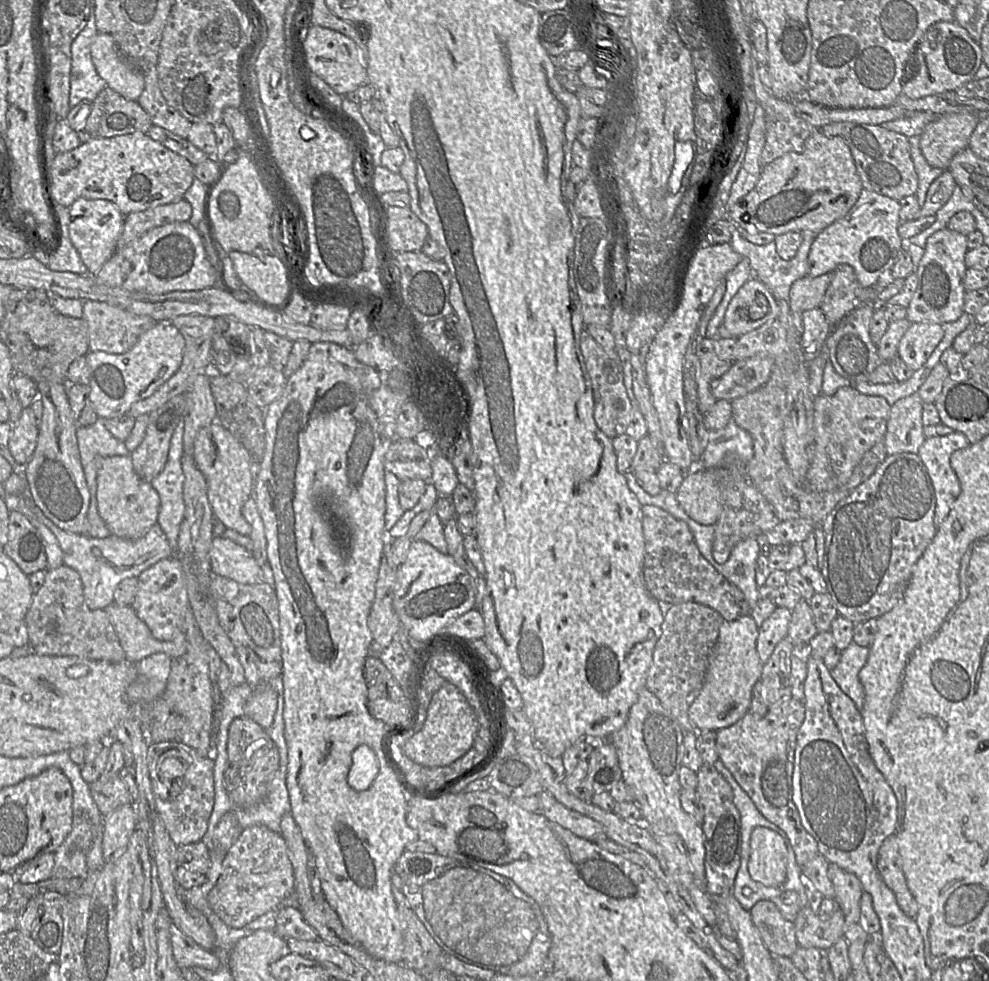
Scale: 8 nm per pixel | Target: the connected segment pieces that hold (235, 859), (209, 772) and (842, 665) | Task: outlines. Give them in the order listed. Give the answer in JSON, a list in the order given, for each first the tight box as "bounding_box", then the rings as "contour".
[{"bounding_box":[207,825,295,928],"contour":[[[262,825],[242,829],[227,851],[222,872],[207,900],[214,913],[231,928],[244,928],[267,912],[277,909],[294,892],[295,876],[286,841],[281,833]]]},{"bounding_box":[147,741,214,846],"contour":[[[177,741],[150,742],[147,761],[156,811],[164,822],[171,839],[178,846],[199,842],[208,829],[214,807],[214,761],[211,758],[201,757],[193,748]]]},{"bounding_box":[831,643,869,711],"contour":[[[851,643],[841,652],[841,657],[831,670],[831,676],[840,689],[849,696],[860,711],[864,704],[864,688],[859,679],[859,672],[867,662],[869,647]]]}]

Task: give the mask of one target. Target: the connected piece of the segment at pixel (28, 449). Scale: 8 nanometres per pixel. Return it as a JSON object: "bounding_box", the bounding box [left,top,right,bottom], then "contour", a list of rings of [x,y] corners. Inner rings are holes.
{"bounding_box":[8,407,38,465],"contour":[[[29,407],[24,408],[8,441],[9,451],[19,465],[25,465],[32,457],[38,434],[35,414]]]}

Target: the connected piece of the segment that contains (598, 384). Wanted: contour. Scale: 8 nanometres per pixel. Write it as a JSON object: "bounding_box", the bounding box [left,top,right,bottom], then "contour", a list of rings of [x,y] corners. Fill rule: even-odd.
{"bounding_box":[579,330,634,440],"contour":[[[585,330],[581,335],[579,348],[591,380],[594,421],[597,427],[613,440],[626,433],[634,415],[634,407],[624,385],[623,366],[618,351],[616,348],[615,351],[605,351]]]}

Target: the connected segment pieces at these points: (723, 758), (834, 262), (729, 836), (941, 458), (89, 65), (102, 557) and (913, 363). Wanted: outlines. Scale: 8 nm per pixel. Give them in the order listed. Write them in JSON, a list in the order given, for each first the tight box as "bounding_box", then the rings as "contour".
[{"bounding_box":[716,697,820,868],"contour":[[[792,697],[768,707],[764,716],[748,712],[735,724],[716,731],[718,761],[748,794],[760,813],[786,833],[800,868],[820,855],[816,840],[803,827],[793,802],[792,775],[797,733],[804,718],[803,702]]]},{"bounding_box":[808,188,903,286],"contour":[[[864,188],[848,213],[819,232],[815,237],[808,256],[809,275],[818,277],[834,271],[840,264],[847,264],[853,268],[856,278],[862,286],[876,285],[885,272],[891,272],[900,252],[903,250],[903,239],[898,233],[898,227],[901,223],[899,211],[899,200]]]},{"bounding_box":[696,765,741,896],"contour":[[[703,765],[697,774],[696,794],[703,807],[704,818],[701,828],[705,846],[705,884],[710,896],[720,896],[731,892],[737,871],[741,864],[741,818],[734,804],[731,785],[713,765]]]},{"bounding_box":[917,431,970,529],"contour":[[[953,431],[947,435],[926,438],[919,448],[917,455],[925,465],[935,491],[936,529],[948,516],[961,492],[959,479],[950,465],[950,457],[970,444],[963,433]]]},{"bounding_box":[69,15,107,109],"contour":[[[95,15],[81,30],[71,46],[71,87],[69,103],[72,109],[83,100],[93,101],[107,87],[98,74],[91,56],[91,45],[98,34]]]},{"bounding_box":[21,484,173,609],"contour":[[[27,484],[21,495],[29,509],[56,537],[63,551],[63,563],[79,574],[85,603],[91,609],[104,609],[111,604],[114,592],[123,580],[138,577],[158,561],[173,557],[167,537],[158,523],[152,525],[138,539],[126,539],[114,535],[95,538],[86,534],[71,533],[55,525],[35,504]]]},{"bounding_box":[897,322,943,371],"contour":[[[914,322],[900,340],[897,356],[916,371],[925,365],[943,336],[941,324]]]}]

